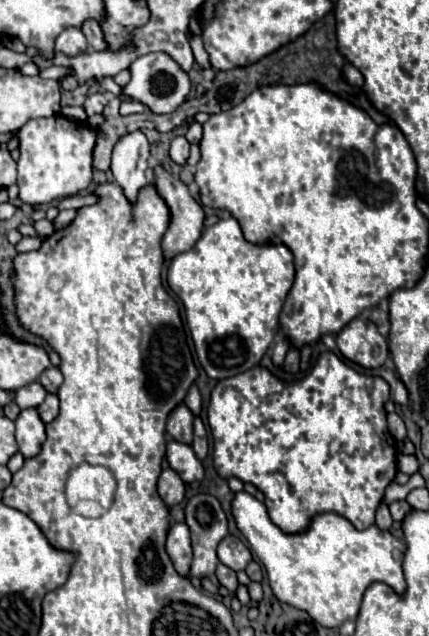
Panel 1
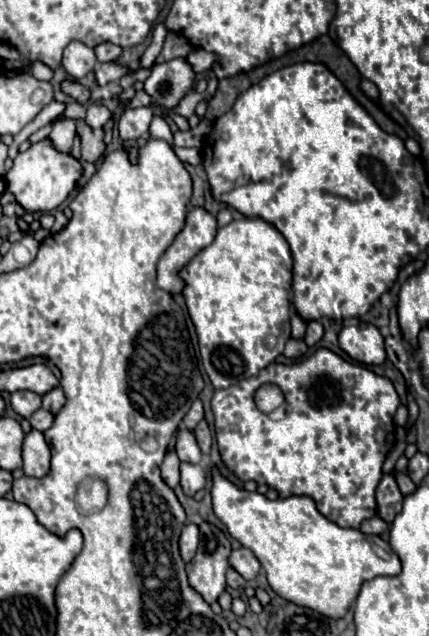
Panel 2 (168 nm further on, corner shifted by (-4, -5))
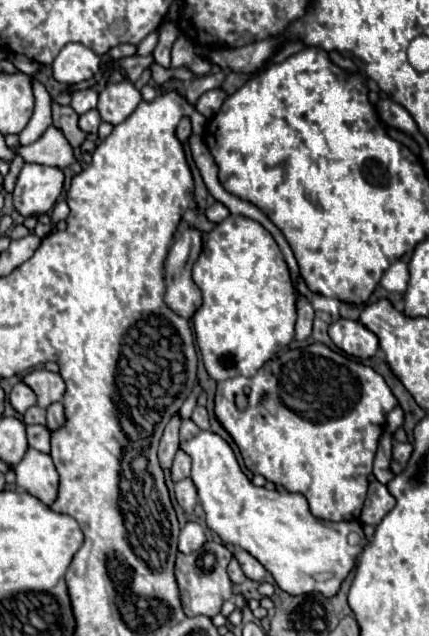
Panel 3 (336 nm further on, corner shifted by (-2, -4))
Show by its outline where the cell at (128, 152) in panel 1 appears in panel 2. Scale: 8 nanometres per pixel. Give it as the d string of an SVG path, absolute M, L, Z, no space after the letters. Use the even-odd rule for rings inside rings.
M136 107L126 109L118 119L118 131L122 141L132 141L142 135L146 135L148 125L152 121L152 109L150 107Z

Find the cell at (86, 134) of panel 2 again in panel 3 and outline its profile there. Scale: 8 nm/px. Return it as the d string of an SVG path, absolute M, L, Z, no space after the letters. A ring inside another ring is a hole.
M54 104L52 118L54 118L54 126L58 126L64 132L66 140L70 142L70 146L74 150L78 150L82 146L82 142L86 140L86 136L88 136L78 126L78 114L74 114L74 110L70 106L58 106L58 104Z

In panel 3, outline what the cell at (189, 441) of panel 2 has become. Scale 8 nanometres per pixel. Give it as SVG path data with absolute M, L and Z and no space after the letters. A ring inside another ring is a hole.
M178 450L174 464L172 464L172 480L178 482L188 476L190 476L190 456L184 450Z

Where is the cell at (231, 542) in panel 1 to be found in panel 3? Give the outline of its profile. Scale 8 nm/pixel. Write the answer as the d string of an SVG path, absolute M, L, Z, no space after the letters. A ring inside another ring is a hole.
M236 550L236 552L234 552L234 558L238 558L238 562L240 562L240 566L242 566L242 572L244 572L250 580L260 582L260 580L266 576L266 568L264 568L254 556L250 556L248 552Z

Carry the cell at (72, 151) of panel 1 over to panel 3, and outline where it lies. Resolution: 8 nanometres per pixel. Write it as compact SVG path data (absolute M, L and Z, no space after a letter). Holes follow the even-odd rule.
M24 164L16 188L14 206L26 218L52 210L64 188L64 172L56 166Z

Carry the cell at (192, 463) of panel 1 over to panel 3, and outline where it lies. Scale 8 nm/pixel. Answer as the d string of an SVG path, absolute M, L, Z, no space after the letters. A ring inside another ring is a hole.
M184 478L182 482L176 482L174 492L176 492L176 500L184 508L184 512L192 514L194 504L198 502L198 492L194 490L194 482L190 482L190 478Z

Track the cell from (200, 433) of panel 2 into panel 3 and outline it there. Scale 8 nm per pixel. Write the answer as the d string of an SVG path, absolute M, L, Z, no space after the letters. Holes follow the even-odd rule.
M196 406L194 412L192 412L192 422L200 428L200 430L208 430L210 424L208 424L208 412L204 406Z

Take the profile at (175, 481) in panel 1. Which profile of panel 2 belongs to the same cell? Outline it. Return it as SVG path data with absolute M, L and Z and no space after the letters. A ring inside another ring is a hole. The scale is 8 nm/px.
M168 449L166 451L166 457L164 457L164 461L162 461L162 465L160 465L160 469L162 469L162 479L168 483L168 487L176 487L178 485L178 481L180 481L180 471L178 471L178 467L180 467L180 459L176 457L176 451L174 449Z

